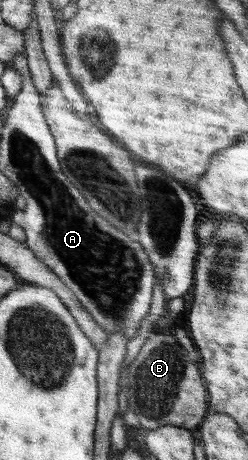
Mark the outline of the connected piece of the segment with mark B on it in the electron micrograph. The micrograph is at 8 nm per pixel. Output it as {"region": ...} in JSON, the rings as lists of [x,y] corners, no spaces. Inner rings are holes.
{"region":[[[163,330],[151,334],[145,340],[137,358],[128,366],[128,383],[125,389],[128,397],[128,410],[137,414],[140,426],[143,426],[146,431],[165,425],[178,426],[187,430],[199,428],[204,417],[210,413],[205,380],[199,372],[194,359],[179,344],[173,331]]]}

